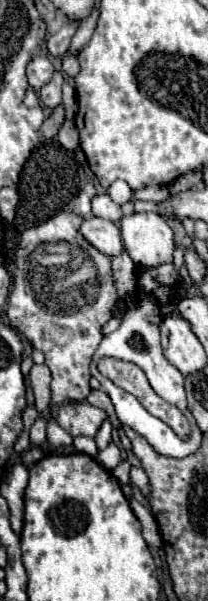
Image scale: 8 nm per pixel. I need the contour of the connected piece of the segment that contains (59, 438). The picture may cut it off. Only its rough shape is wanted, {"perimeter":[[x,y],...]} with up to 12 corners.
{"perimeter":[[53,418],[47,424],[47,444],[63,446],[73,442]]}

